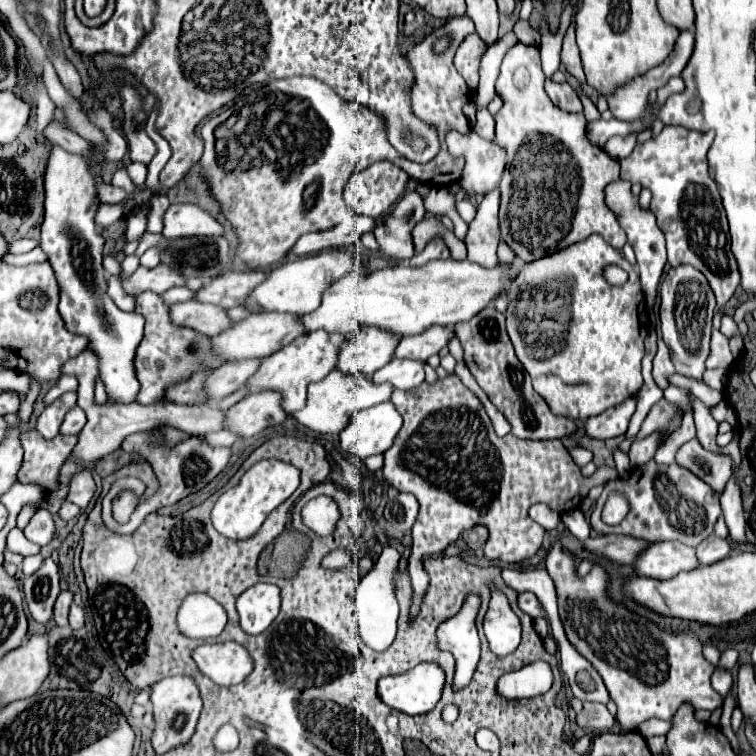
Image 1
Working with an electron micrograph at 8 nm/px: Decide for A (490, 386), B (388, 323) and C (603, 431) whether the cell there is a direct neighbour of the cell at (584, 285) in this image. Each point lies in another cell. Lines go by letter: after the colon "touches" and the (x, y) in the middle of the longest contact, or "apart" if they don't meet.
A: touches (529, 375)
B: touches (512, 278)
C: touches (609, 407)

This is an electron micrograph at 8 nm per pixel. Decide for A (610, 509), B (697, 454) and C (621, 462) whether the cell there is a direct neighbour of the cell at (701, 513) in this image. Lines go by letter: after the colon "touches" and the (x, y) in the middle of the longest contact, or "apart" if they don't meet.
A: touches (604, 504)
B: touches (698, 477)
C: touches (625, 478)

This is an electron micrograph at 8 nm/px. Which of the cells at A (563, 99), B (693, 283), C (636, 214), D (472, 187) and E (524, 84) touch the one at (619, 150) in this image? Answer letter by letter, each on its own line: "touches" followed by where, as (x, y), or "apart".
A: apart
B: apart
C: apart
D: apart
E: touches (609, 156)

